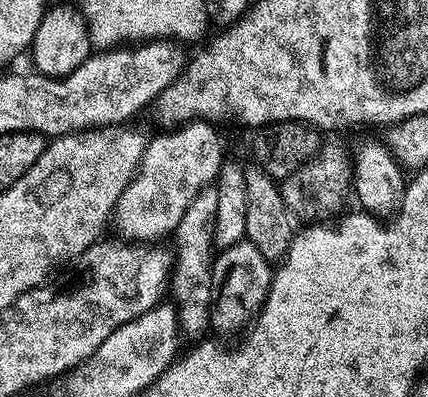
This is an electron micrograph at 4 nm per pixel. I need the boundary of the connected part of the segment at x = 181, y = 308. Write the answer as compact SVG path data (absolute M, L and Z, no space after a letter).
M213 187L205 188L189 205L173 234L175 249L173 248L173 268L169 276L169 297L171 293L170 300L179 316L179 328L184 338L202 338L206 334L203 332L208 332L209 329L213 292L211 265L217 256L214 237L216 215L217 191Z

